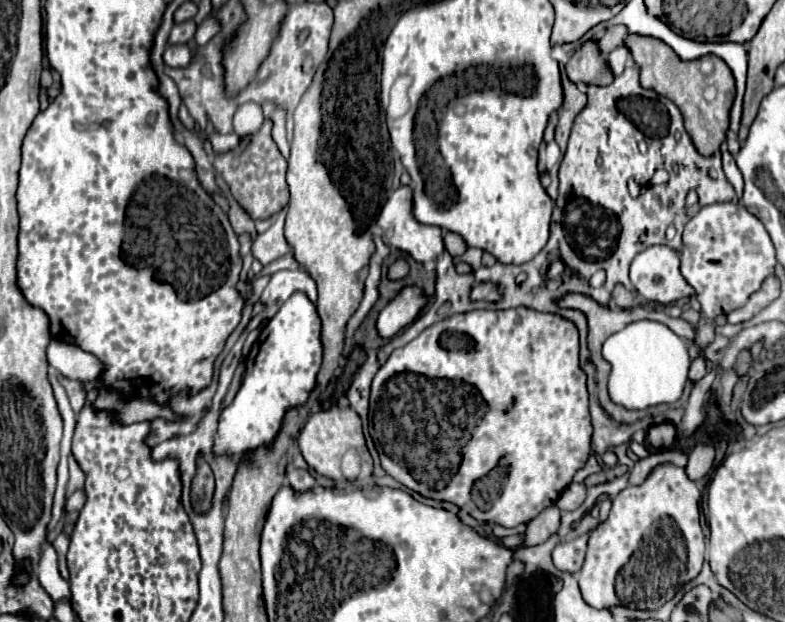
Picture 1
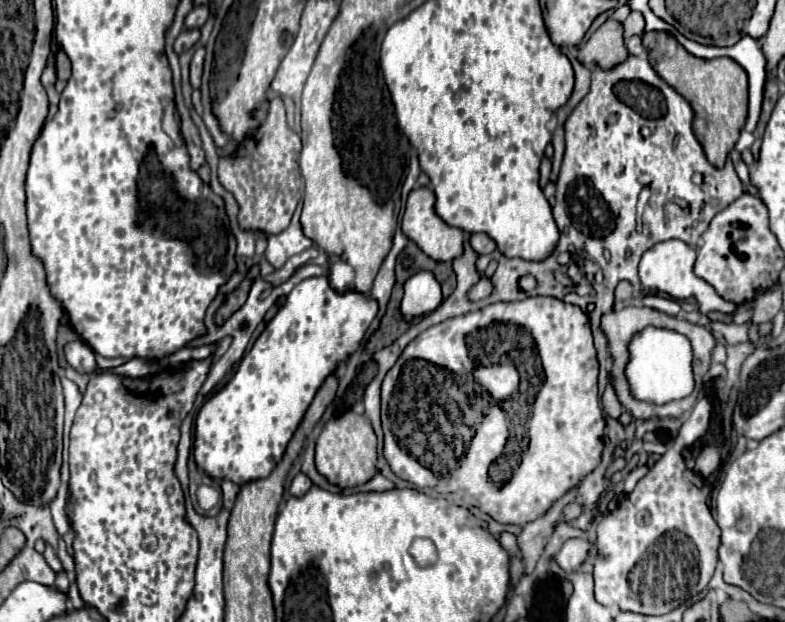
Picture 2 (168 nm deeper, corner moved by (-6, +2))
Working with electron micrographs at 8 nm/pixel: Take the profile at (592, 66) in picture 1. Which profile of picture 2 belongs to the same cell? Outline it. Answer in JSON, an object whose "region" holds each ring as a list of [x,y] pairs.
{"region":[[[607,19],[579,51],[581,63],[595,61],[603,69],[617,65],[617,61],[625,61],[625,57],[629,57],[629,53],[623,41],[623,25],[615,19]]]}

